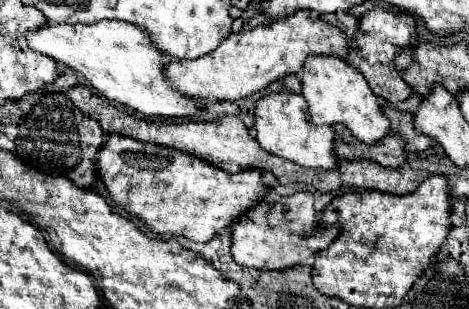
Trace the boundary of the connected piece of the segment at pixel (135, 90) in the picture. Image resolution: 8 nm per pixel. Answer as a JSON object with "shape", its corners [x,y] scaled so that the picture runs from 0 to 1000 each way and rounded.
{"shape":[[[215,65],[203,78],[96,78],[79,97],[66,97],[58,117],[62,155],[87,168],[160,233],[177,239],[181,259],[228,324],[275,343],[309,375],[407,375],[420,362],[420,337],[382,304],[377,291],[360,291],[348,252],[348,214],[356,207],[356,181],[339,168],[309,97],[296,84],[249,71],[249,65]]]}

